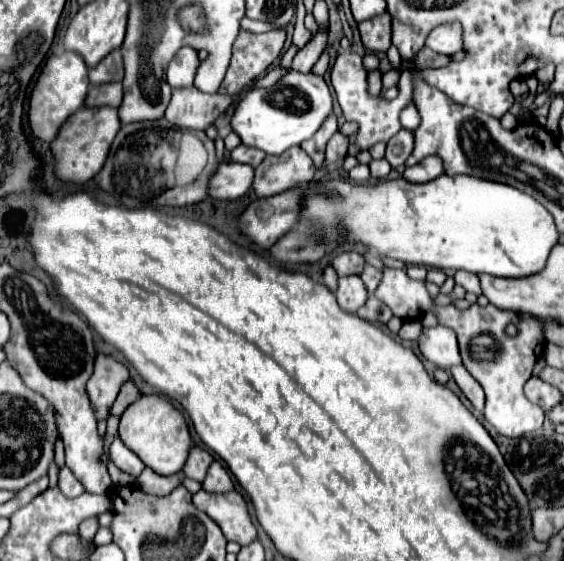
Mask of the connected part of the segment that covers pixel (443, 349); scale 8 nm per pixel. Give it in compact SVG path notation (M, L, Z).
M446 326L424 328L420 336L420 352L428 362L436 364L436 368L442 368L446 372L450 372L452 366L462 364L456 334Z

